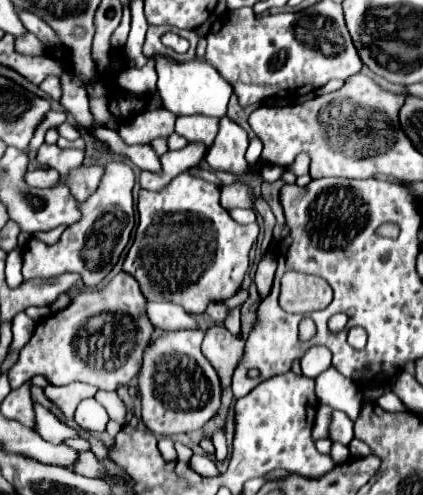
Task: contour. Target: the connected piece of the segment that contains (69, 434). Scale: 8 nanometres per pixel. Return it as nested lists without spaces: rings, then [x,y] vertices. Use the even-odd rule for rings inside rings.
[[[39,402],[33,404],[33,410],[35,410],[35,432],[43,440],[51,444],[65,444],[65,440],[69,438],[81,438],[81,434],[75,428],[61,422],[51,410],[47,410]]]

